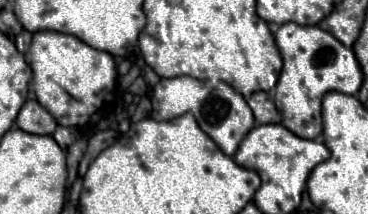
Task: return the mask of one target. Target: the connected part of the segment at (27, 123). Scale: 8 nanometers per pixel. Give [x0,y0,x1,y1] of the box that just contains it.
[16,101,58,135]

